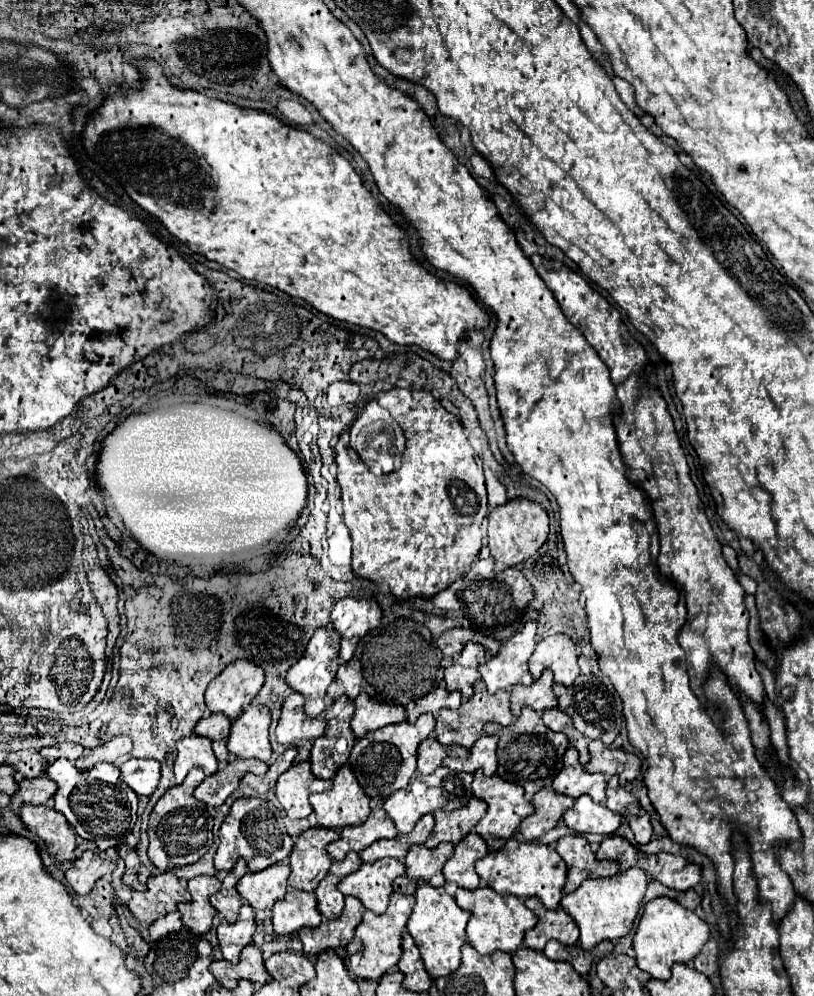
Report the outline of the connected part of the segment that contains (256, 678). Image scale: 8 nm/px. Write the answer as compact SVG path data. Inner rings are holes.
M238 659L210 681L206 689L206 705L212 713L224 713L226 717L236 719L262 685L264 669L246 659Z

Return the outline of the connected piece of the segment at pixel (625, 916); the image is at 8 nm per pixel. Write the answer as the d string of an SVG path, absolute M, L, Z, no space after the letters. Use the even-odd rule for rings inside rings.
M626 869L616 873L616 877L586 879L576 891L564 895L560 905L562 909L566 909L566 913L570 913L570 917L576 921L580 929L580 947L588 951L604 939L616 941L628 935L634 927L634 919L638 917L640 903L646 893L646 885L648 885L648 877L646 873L642 873L642 869Z

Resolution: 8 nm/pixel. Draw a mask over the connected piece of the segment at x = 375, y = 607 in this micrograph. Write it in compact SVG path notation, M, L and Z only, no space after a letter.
M342 597L334 603L330 619L334 629L340 633L340 657L348 661L354 655L356 643L364 637L370 629L380 625L382 609L374 599L354 599Z

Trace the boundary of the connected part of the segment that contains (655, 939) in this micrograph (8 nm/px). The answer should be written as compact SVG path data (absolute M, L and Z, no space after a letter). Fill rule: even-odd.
M658 897L650 903L646 903L640 925L634 935L634 951L638 967L642 967L646 973L650 973L652 979L668 979L670 969L674 963L688 963L692 961L704 943L710 937L708 925L694 915L692 911L684 909L680 903L668 897Z

